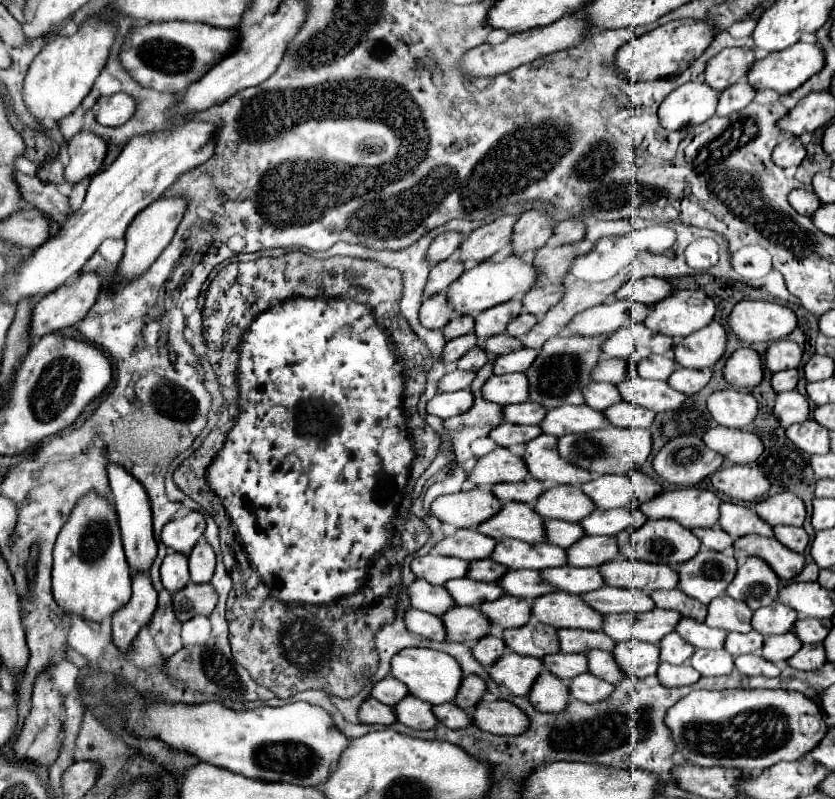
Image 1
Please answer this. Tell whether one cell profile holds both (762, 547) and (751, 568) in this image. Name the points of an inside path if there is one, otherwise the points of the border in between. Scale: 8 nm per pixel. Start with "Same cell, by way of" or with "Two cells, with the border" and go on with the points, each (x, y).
Two cells, with the border (740, 562), (751, 556), (763, 559), (769, 564), (770, 569), (778, 575), (782, 583)

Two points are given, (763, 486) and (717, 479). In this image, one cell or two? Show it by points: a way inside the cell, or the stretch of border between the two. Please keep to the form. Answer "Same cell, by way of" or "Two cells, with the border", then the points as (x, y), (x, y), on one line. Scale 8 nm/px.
Same cell, by way of (722, 474)

